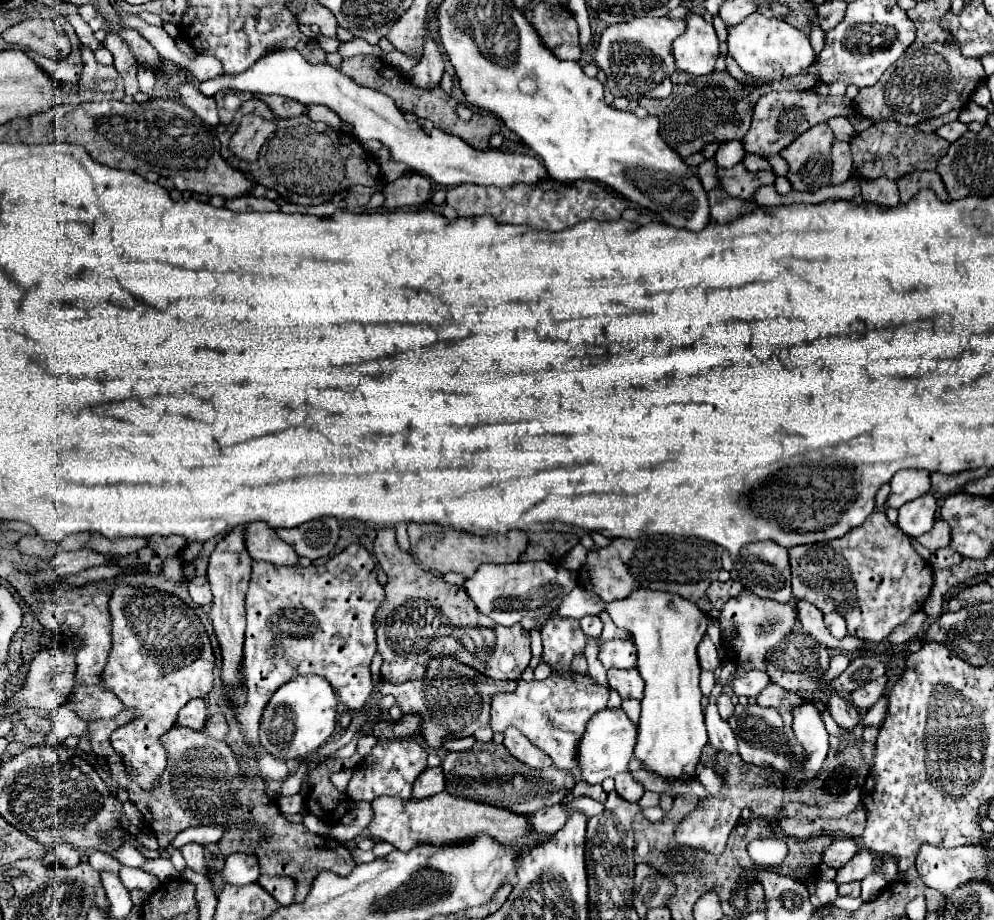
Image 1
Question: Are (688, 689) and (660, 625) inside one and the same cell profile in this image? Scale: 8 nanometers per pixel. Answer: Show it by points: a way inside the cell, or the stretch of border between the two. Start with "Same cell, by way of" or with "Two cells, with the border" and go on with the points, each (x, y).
Same cell, by way of (671, 647)

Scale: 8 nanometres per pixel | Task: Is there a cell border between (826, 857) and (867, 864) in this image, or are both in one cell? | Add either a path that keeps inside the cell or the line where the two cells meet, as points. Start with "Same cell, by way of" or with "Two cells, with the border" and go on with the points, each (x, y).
Two cells, with the border (838, 871), (841, 866), (844, 866), (851, 858), (853, 858), (853, 856), (859, 851), (859, 848), (861, 846)

